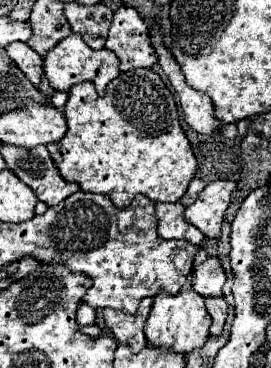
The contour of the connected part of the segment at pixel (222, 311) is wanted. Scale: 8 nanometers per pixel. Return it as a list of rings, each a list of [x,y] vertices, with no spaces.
[[[206,298],[206,310],[214,320],[212,328],[210,328],[210,334],[220,336],[222,328],[224,328],[224,322],[226,322],[226,316],[228,316],[228,304],[220,298]]]

